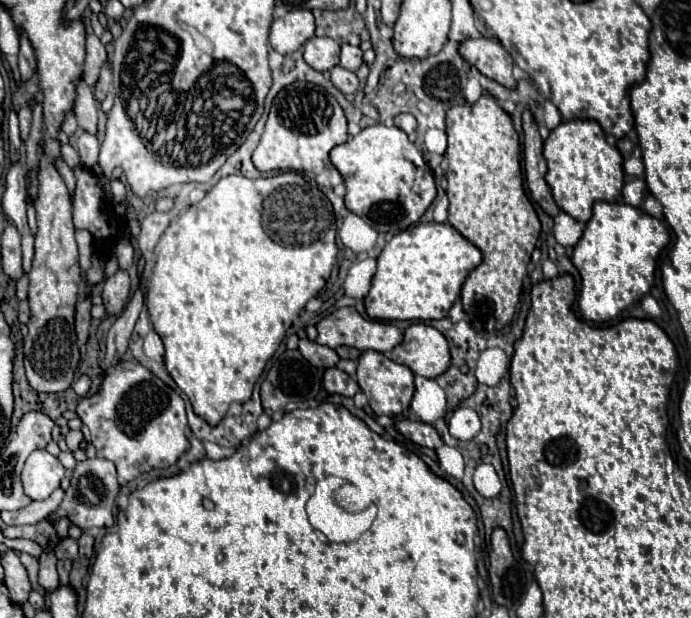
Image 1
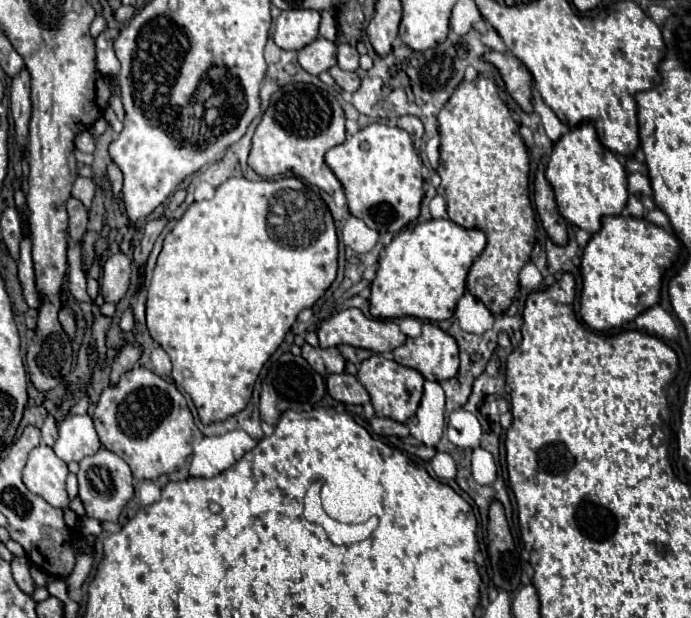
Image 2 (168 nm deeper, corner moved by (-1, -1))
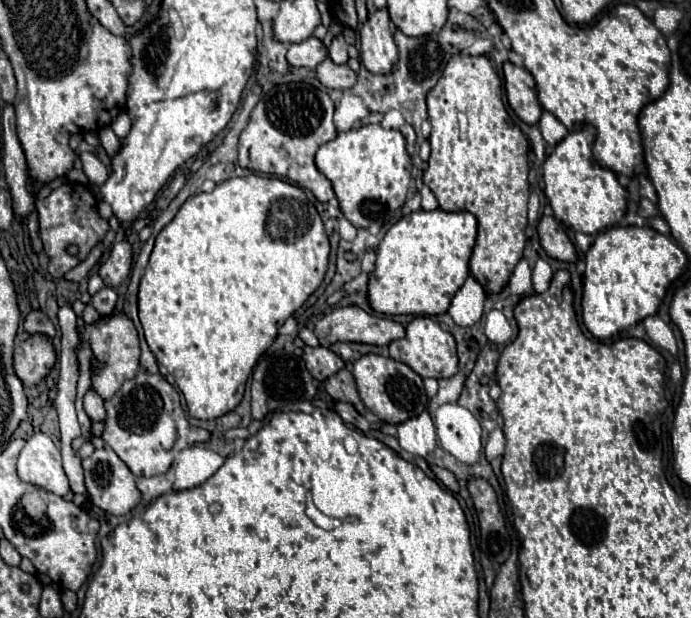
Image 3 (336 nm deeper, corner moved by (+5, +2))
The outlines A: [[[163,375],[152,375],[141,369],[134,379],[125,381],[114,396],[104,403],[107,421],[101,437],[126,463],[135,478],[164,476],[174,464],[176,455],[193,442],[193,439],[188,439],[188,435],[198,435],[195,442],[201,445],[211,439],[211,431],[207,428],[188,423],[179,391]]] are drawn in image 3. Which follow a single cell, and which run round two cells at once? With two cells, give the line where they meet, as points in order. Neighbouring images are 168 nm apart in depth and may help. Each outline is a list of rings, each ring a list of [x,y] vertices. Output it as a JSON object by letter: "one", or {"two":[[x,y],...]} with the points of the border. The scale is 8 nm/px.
{"A":"one"}

